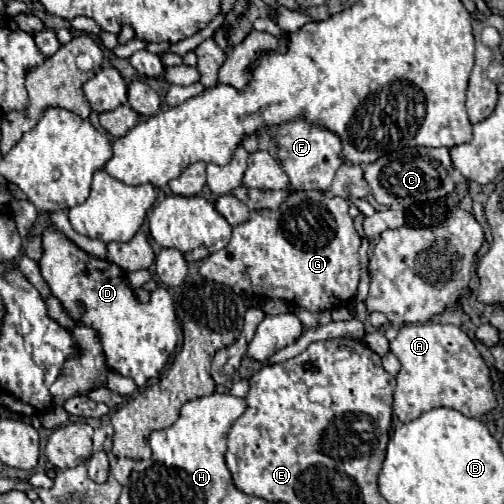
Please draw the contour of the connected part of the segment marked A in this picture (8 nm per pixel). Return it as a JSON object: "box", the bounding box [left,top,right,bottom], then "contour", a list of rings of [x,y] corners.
{"box":[390,323,496,421],"contour":[[[414,323],[404,325],[398,337],[390,343],[390,351],[400,359],[400,373],[396,375],[394,415],[402,421],[414,421],[422,413],[436,407],[450,407],[466,417],[480,417],[496,407],[492,393],[490,369],[482,361],[472,339],[450,323]]]}

